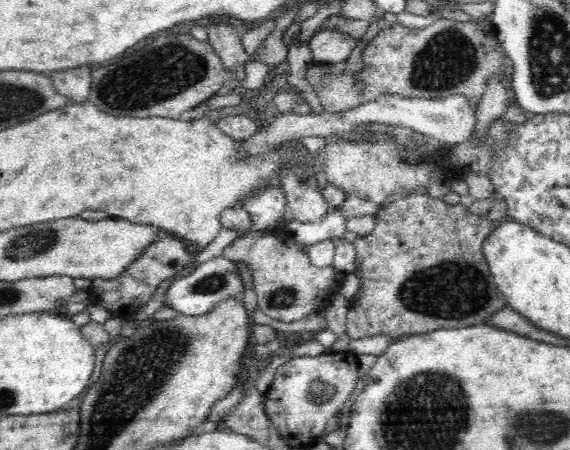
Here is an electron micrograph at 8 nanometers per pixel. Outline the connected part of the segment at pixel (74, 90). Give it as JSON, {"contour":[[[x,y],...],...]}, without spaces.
{"contour":[[[77,67],[71,71],[53,73],[53,85],[57,93],[64,95],[69,103],[83,103],[89,97],[91,89],[91,69]]]}

